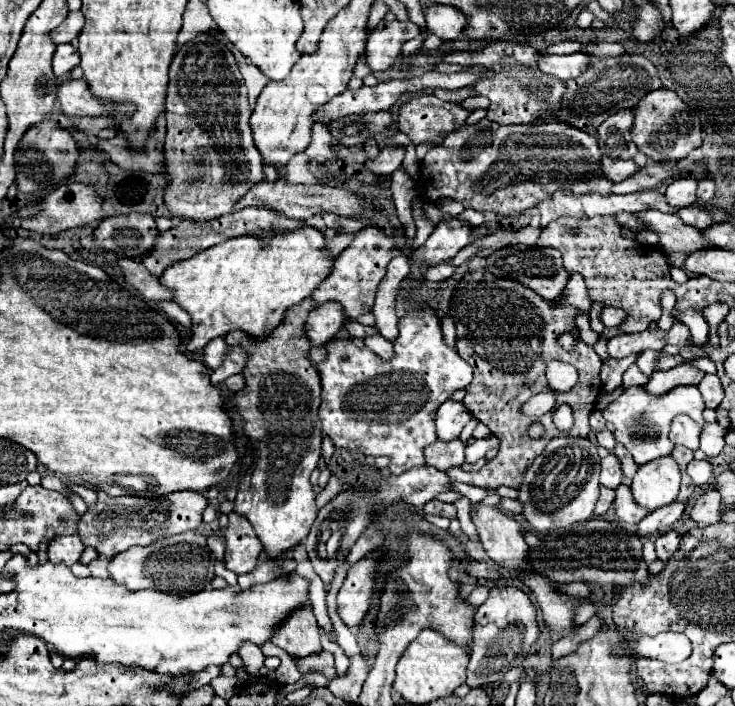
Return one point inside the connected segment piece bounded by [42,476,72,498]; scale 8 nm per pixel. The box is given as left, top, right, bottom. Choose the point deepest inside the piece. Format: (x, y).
(51, 482)

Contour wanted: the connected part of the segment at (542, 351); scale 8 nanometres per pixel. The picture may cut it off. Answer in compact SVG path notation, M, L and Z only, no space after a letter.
M478 270L478 272L468 272L454 288L454 302L452 302L452 318L454 318L454 324L456 324L456 332L458 332L458 352L462 354L462 358L474 368L474 380L470 382L470 386L466 386L466 396L464 396L464 406L470 410L470 414L484 422L492 434L500 440L500 450L498 450L498 456L490 462L484 464L484 468L480 472L464 472L462 468L452 468L448 470L448 476L454 478L456 482L466 482L466 484L472 484L472 486L478 486L478 488L498 488L498 486L510 486L510 488L518 488L520 482L522 482L522 476L524 476L524 470L534 462L536 456L542 454L542 450L546 448L546 444L560 436L560 430L554 426L552 422L552 410L546 412L544 416L540 418L534 418L538 420L544 428L546 428L546 434L544 438L540 440L532 440L528 438L528 426L532 424L532 418L522 414L522 404L526 400L530 400L534 394L540 394L540 392L546 392L548 390L548 382L546 382L546 364L550 360L562 360L562 362L570 362L572 366L578 368L578 374L580 374L580 380L578 384L566 392L566 394L558 394L556 396L556 408L566 402L572 406L572 412L574 412L574 428L572 428L572 436L576 438L588 438L590 434L590 426L588 426L588 416L600 396L600 366L602 366L602 360L600 356L594 352L594 348L582 344L582 346L576 346L574 352L566 352L562 348L556 346L556 336L562 334L562 332L570 332L574 330L574 322L572 322L572 316L576 314L576 308L572 306L550 306L544 298L540 298L536 292L524 288L522 284L510 280L510 278L496 278L492 276L490 272L484 272L484 270Z

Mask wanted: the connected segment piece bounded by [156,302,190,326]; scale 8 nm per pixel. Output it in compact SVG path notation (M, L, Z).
M156 302L156 304L164 312L166 318L170 318L182 326L190 326L190 314L186 310L182 310L176 302Z

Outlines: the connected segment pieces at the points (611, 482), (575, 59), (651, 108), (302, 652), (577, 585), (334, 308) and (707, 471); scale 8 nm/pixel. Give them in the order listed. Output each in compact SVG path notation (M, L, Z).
M608 454L602 462L600 462L602 470L600 470L600 484L606 488L618 488L618 484L622 482L622 470L620 470L620 462L614 454Z
M570 54L570 56L542 56L538 68L546 74L552 74L560 80L578 78L590 66L590 54Z
M660 88L646 94L634 108L632 140L640 152L656 160L682 160L702 144L702 126L698 114L692 112L676 92Z
M306 604L302 610L296 610L274 630L272 644L284 648L292 656L308 656L314 652L320 652L320 636L318 636L318 624L312 612L312 606Z
M570 582L570 584L558 584L560 590L574 598L590 598L590 586L584 582Z
M324 302L316 310L310 312L306 320L306 332L314 346L330 342L344 326L346 314L342 312L342 304Z
M693 459L691 465L687 467L686 472L696 486L704 486L704 484L710 480L713 474L713 469L707 460Z

